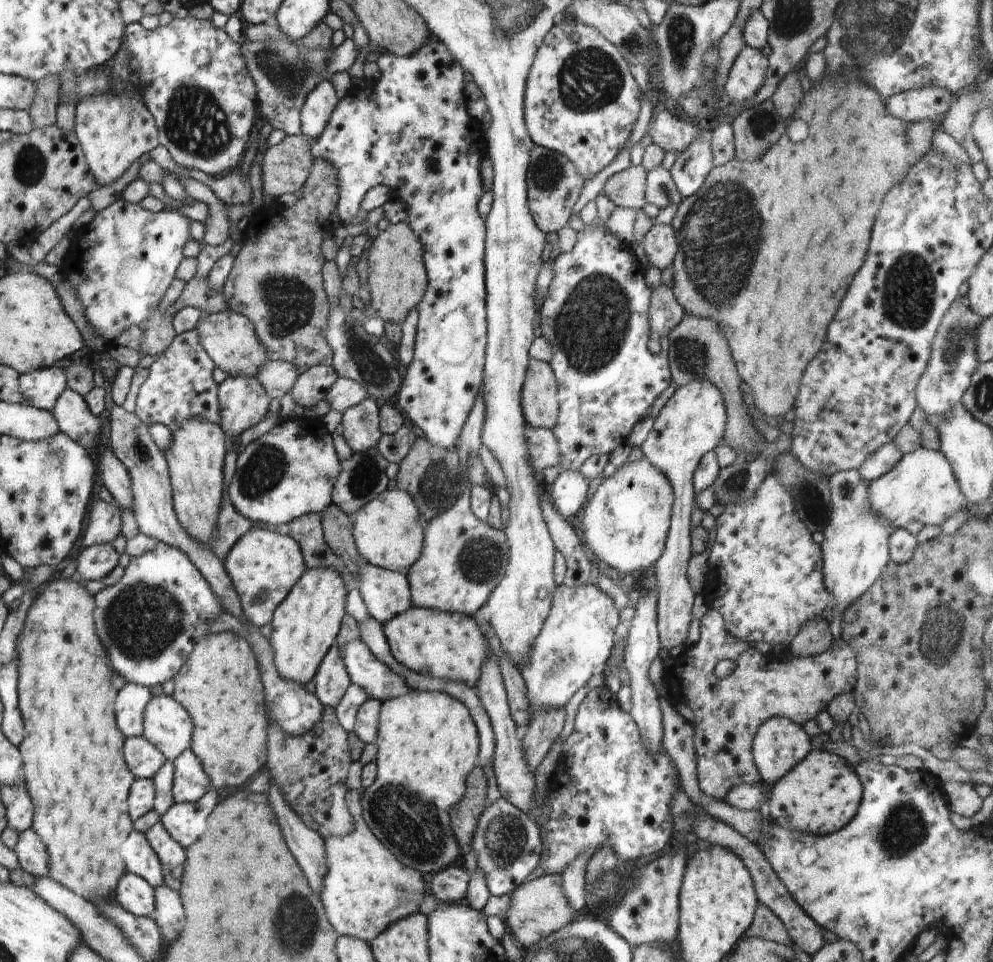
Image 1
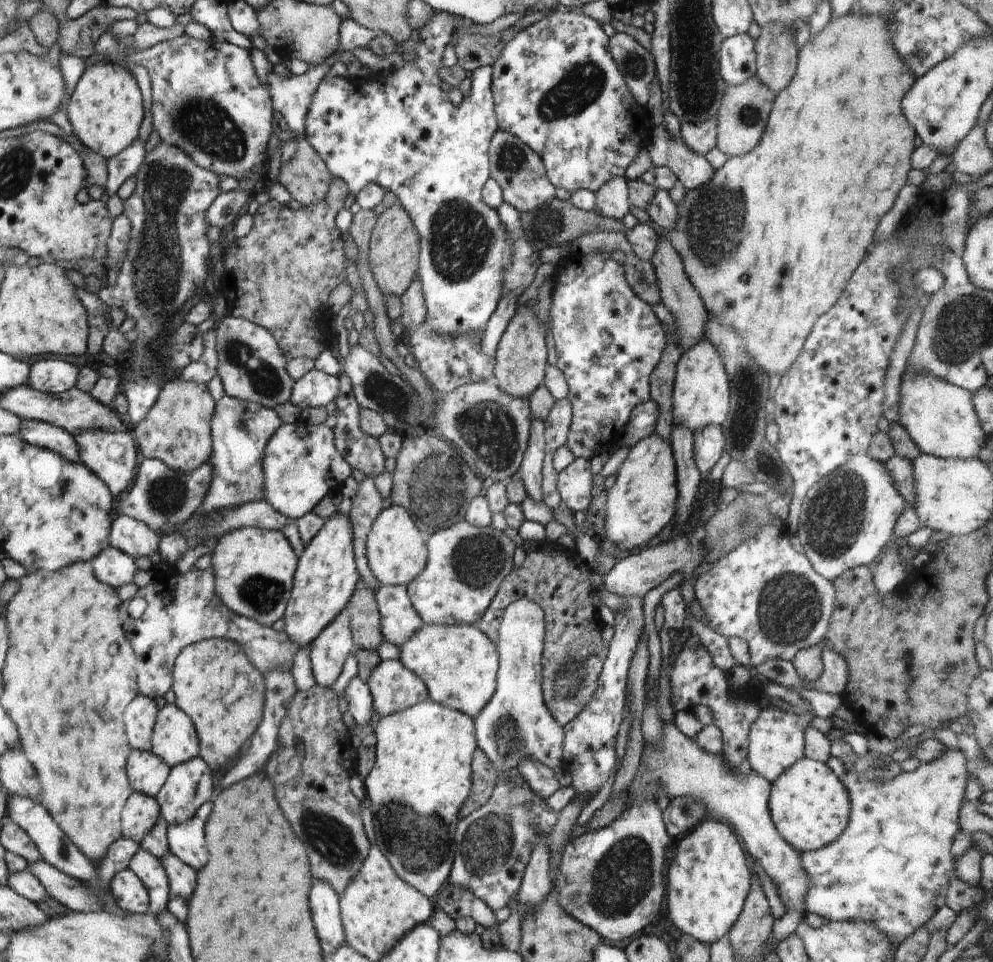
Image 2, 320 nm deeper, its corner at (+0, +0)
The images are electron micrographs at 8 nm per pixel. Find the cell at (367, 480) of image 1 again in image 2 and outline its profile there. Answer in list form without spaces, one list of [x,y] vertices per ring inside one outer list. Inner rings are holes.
[[[364,477],[359,482],[358,494],[352,499],[351,511],[348,516],[353,526],[353,553],[359,578],[375,594],[379,582],[370,570],[366,556],[366,539],[370,527],[382,510],[382,497],[378,492],[376,479]]]

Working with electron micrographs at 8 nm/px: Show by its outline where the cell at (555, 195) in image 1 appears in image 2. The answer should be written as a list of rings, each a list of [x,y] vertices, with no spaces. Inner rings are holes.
[[[498,130],[489,140],[489,176],[500,186],[504,202],[516,208],[519,213],[532,212],[555,197],[556,189],[546,176],[542,159],[518,137]]]

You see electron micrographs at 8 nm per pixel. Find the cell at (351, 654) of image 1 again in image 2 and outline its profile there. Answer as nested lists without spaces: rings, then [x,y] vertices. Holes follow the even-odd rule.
[[[381,660],[366,684],[373,698],[373,708],[381,716],[406,710],[429,698],[422,679],[400,660]]]

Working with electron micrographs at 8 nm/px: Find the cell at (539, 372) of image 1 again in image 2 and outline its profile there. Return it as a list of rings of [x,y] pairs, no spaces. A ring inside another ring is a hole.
[[[524,306],[510,319],[493,356],[495,360],[493,371],[498,386],[510,396],[528,399],[530,394],[545,382],[548,365],[544,338],[545,332],[541,320],[535,315],[534,307]]]

